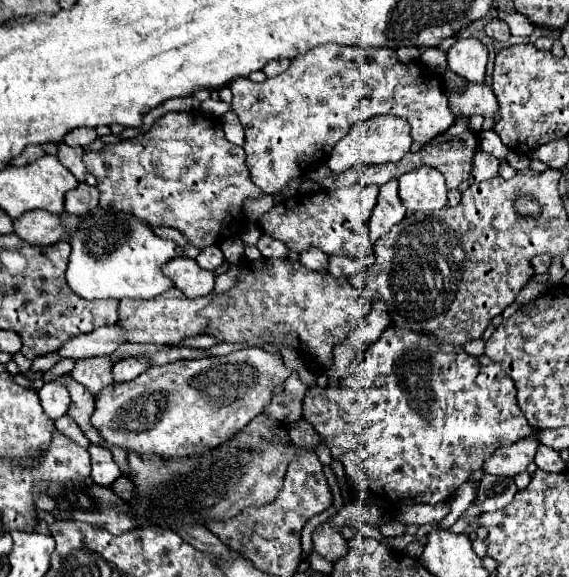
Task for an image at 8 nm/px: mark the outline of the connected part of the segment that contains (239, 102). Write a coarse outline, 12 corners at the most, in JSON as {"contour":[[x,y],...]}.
{"contour":[[322,44],[230,82],[266,194],[392,114],[454,124],[440,76],[392,48]]}

